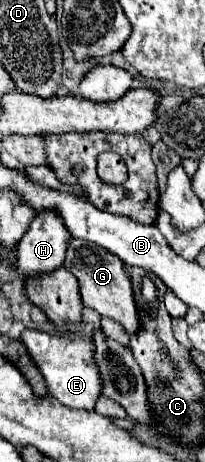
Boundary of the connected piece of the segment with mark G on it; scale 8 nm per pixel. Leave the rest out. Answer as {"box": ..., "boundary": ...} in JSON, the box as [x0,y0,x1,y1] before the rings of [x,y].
{"box":[66,239,138,333],"boundary":[[[70,239],[66,251],[66,269],[72,271],[80,283],[82,301],[86,307],[98,311],[102,317],[118,321],[128,333],[138,331],[138,311],[132,297],[132,283],[124,269],[124,263],[116,259],[110,251],[96,247],[94,243],[84,243],[84,239]]]}

